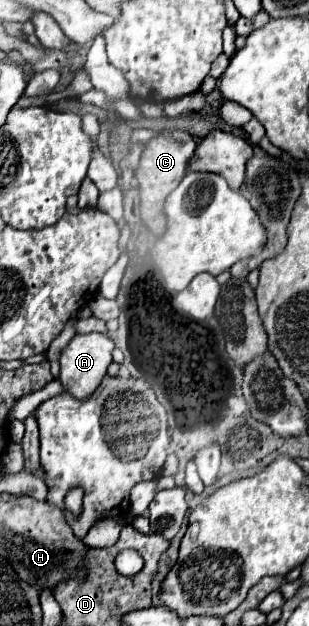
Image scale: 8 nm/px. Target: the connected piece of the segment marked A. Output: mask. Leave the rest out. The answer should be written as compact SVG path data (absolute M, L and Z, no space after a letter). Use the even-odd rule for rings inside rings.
M77 333L59 355L61 385L65 387L65 391L69 391L73 397L79 399L89 397L99 387L101 379L107 375L107 367L111 363L111 351L113 351L113 341L103 333L87 333L87 335Z

